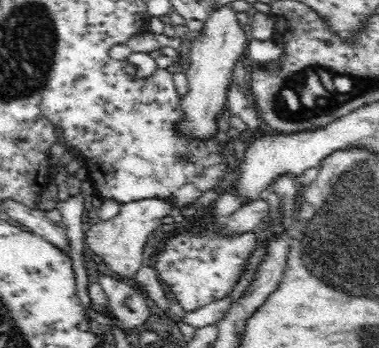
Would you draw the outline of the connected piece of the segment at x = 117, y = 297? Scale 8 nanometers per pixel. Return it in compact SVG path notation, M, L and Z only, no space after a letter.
M98 275L95 280L104 289L113 314L117 314L119 321L116 324L120 329L139 328L150 319L152 313L147 306L147 297L134 286L105 275Z

